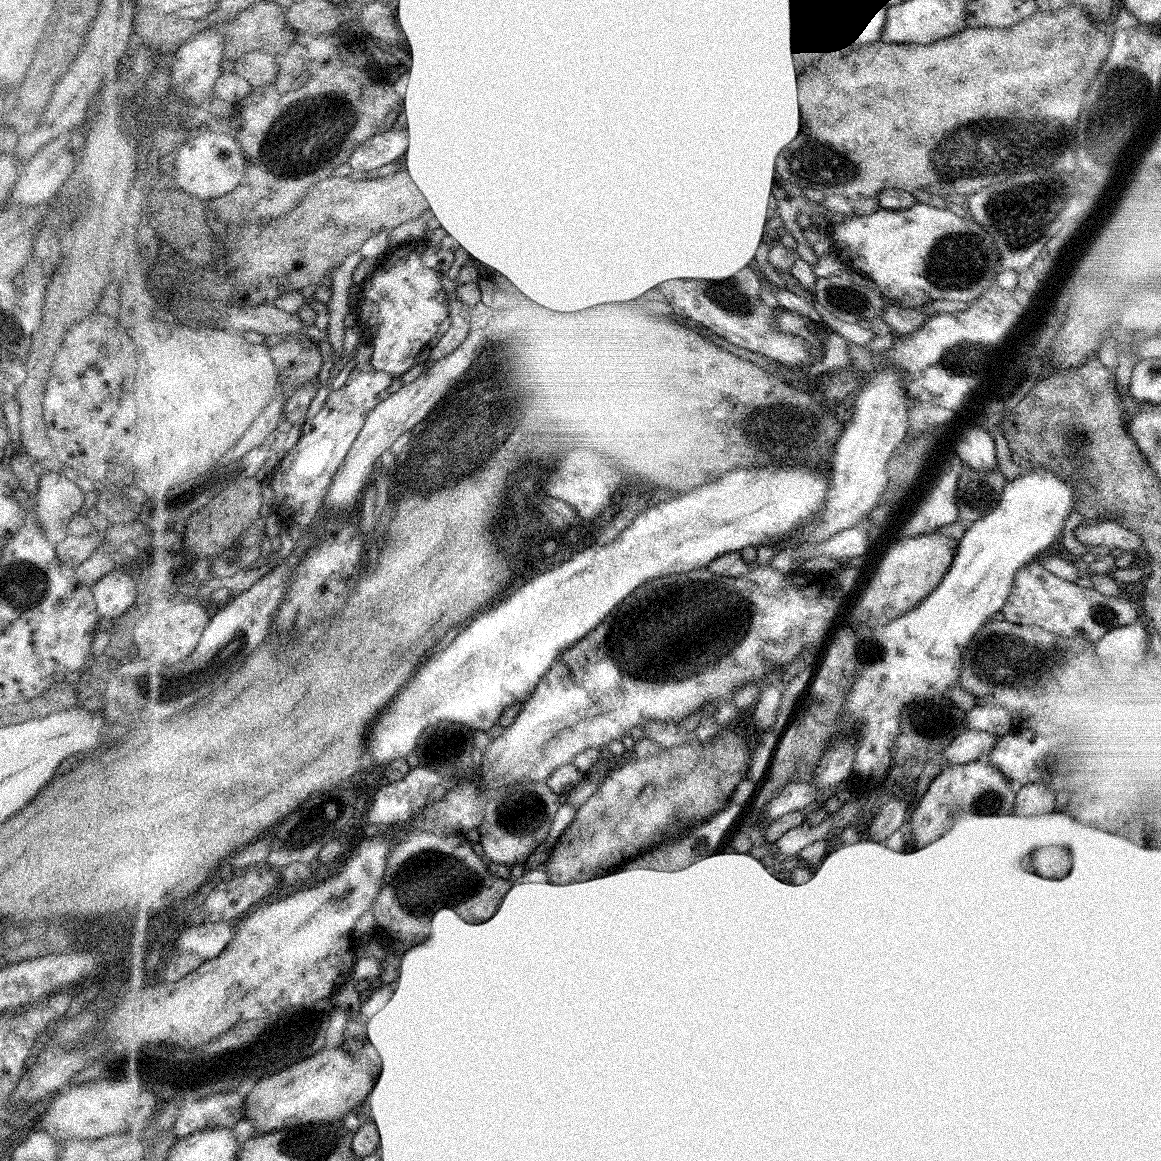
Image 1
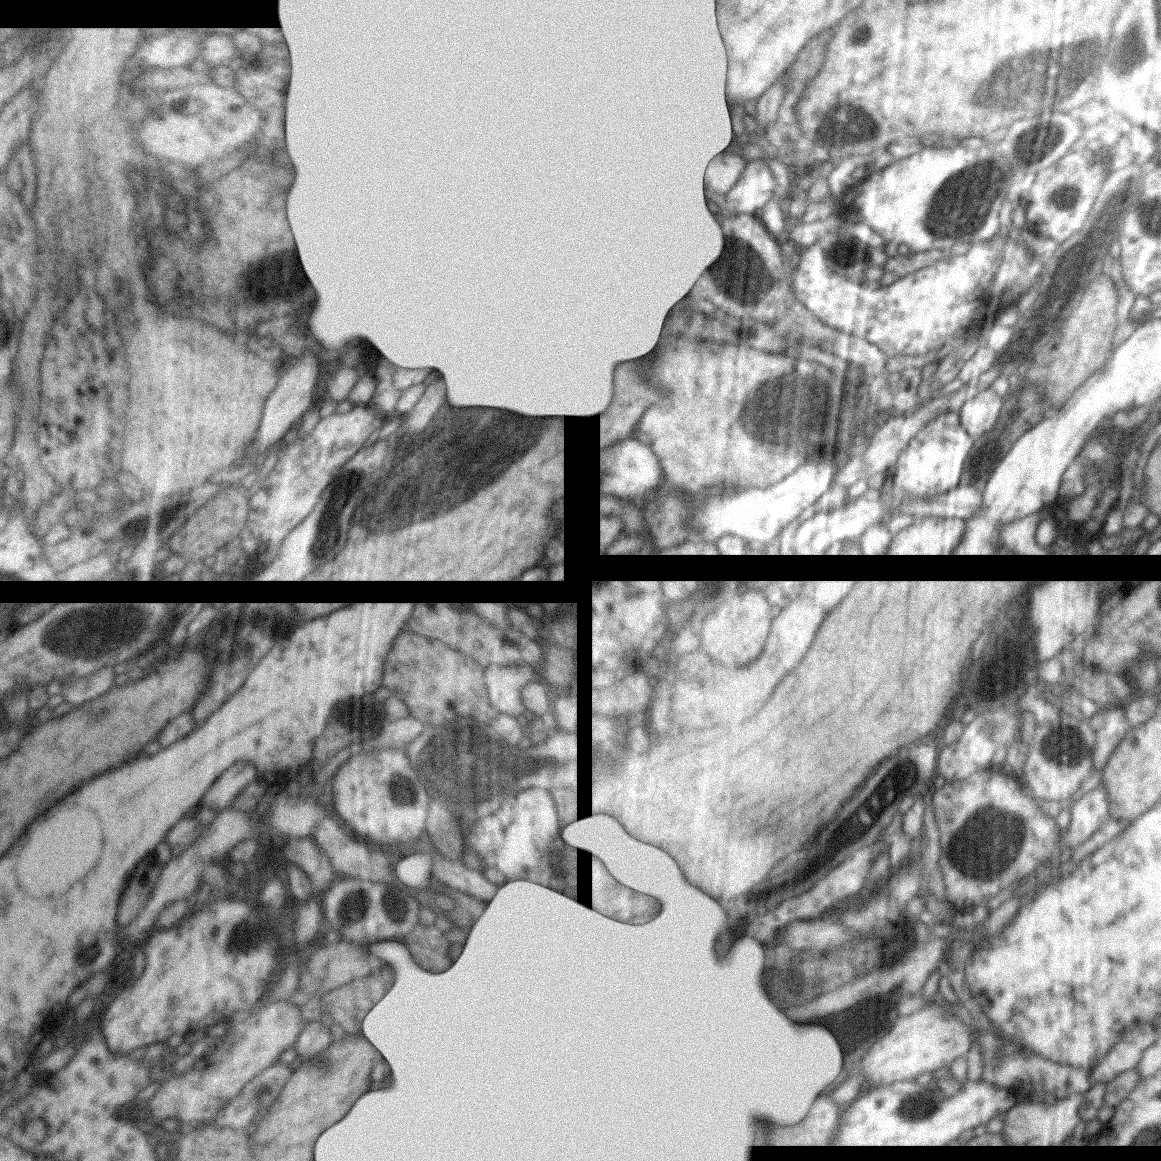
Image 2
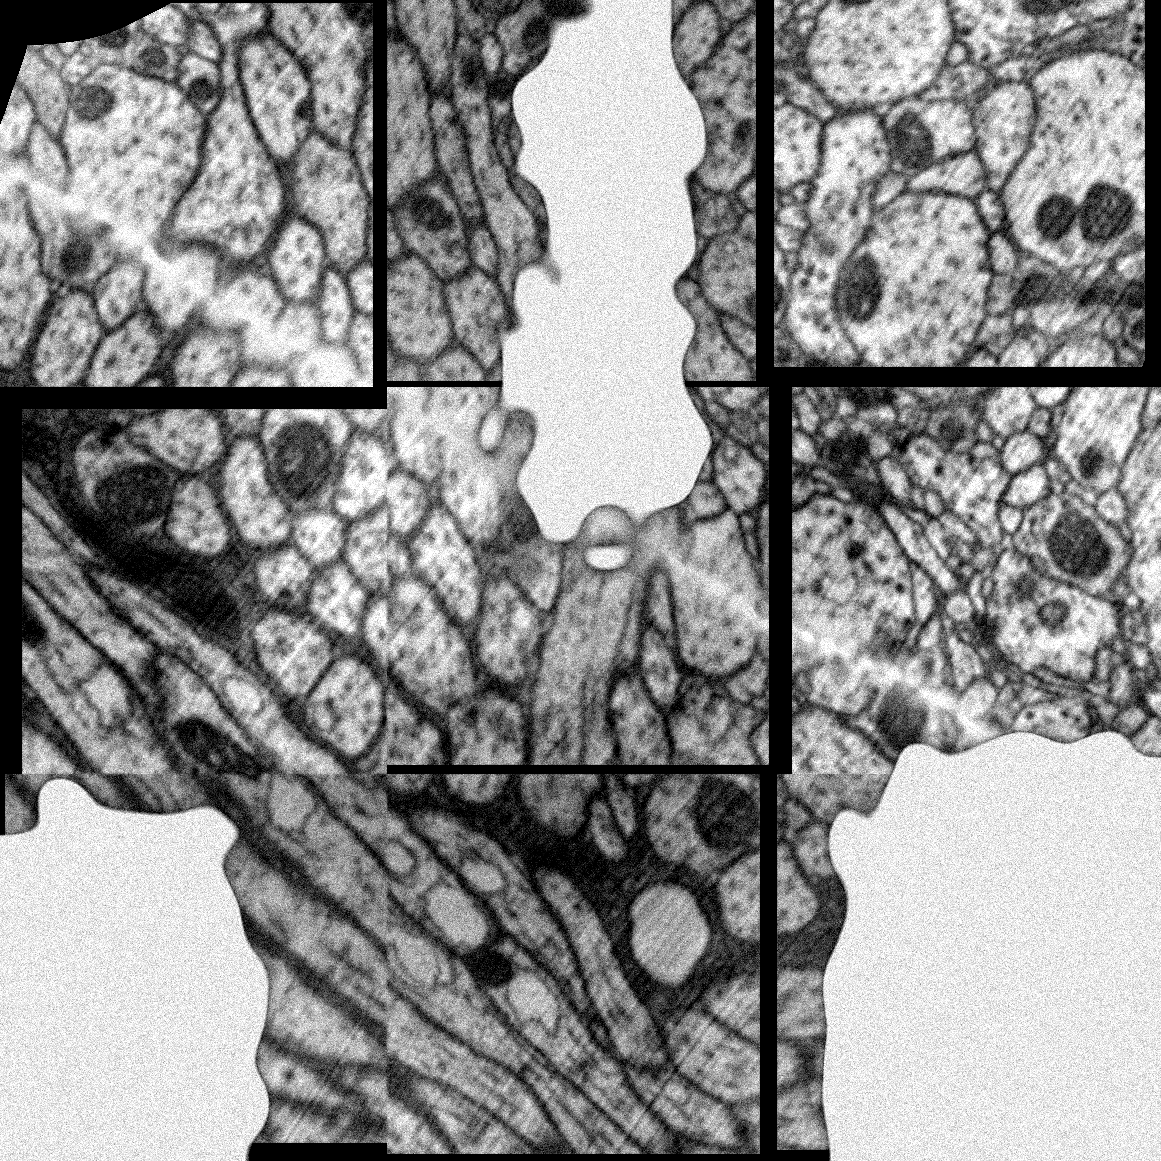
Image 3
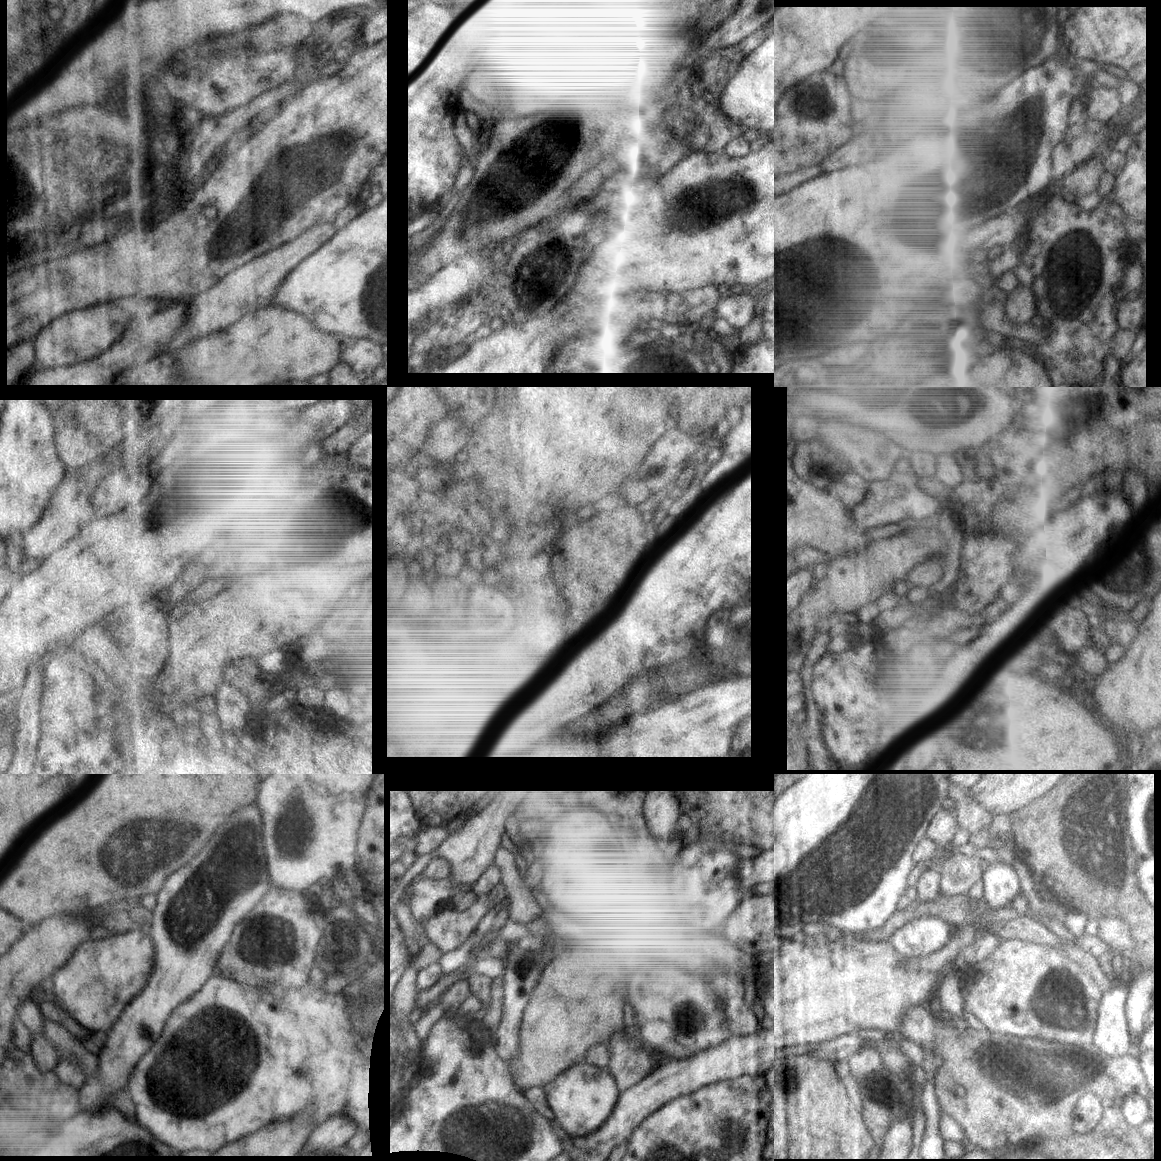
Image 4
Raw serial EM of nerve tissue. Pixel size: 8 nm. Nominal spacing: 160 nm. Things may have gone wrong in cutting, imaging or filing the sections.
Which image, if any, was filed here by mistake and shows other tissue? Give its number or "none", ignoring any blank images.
3

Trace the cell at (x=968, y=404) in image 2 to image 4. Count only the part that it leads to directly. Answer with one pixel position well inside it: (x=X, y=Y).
(x=1000, y=884)

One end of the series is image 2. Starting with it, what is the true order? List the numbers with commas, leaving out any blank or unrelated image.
2, 1, 4

